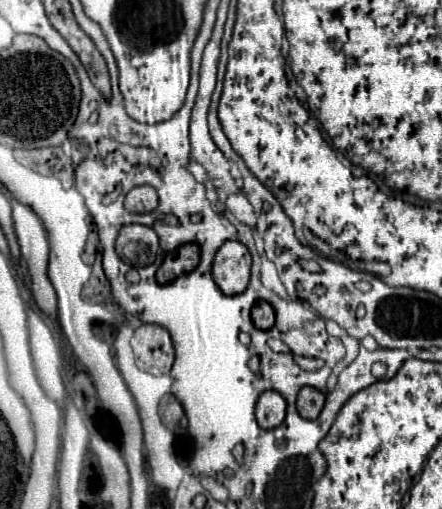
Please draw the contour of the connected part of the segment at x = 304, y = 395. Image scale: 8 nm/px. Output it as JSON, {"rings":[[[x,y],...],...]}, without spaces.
{"rings":[[[303,386],[299,390],[299,396],[297,396],[297,410],[303,418],[309,418],[309,420],[315,420],[319,416],[319,412],[323,410],[323,404],[325,404],[325,394],[317,388],[311,388],[311,386]]]}

